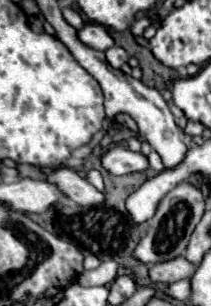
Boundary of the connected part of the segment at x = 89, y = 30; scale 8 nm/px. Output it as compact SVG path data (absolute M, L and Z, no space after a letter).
M86 23L82 29L78 29L78 39L96 51L106 51L108 47L114 47L114 41L106 27L98 23Z

